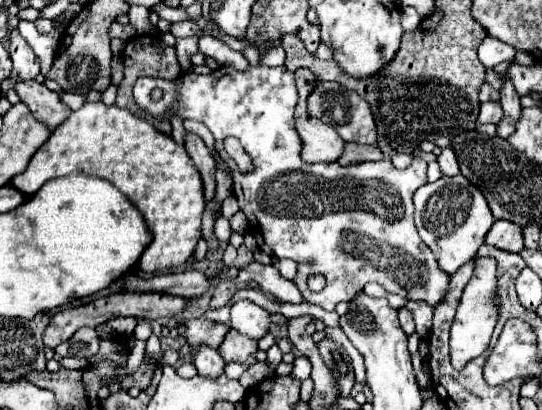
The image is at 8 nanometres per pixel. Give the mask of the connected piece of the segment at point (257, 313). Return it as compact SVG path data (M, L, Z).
M237 301L231 307L229 325L245 337L261 339L269 331L269 323L271 323L271 315L251 301Z

